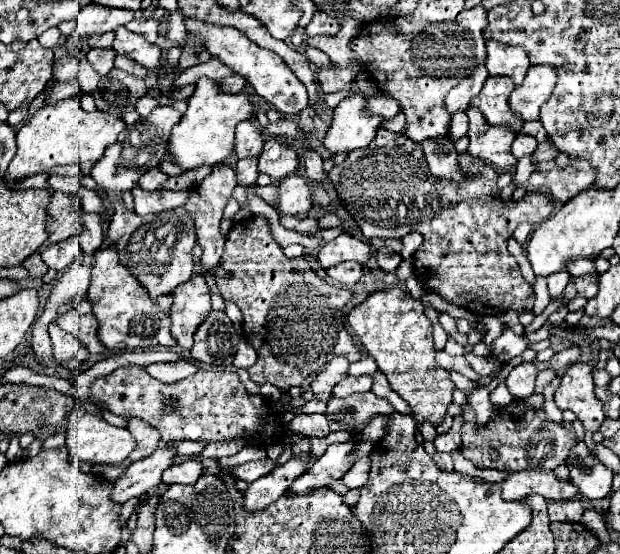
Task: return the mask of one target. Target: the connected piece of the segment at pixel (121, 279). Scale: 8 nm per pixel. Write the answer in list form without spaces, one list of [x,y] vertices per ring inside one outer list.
[[[113,246],[101,248],[93,254],[91,284],[87,298],[99,322],[97,336],[109,350],[143,350],[151,346],[175,346],[175,340],[169,332],[171,296],[159,296],[151,300],[145,288],[129,274],[127,268],[119,264]]]

